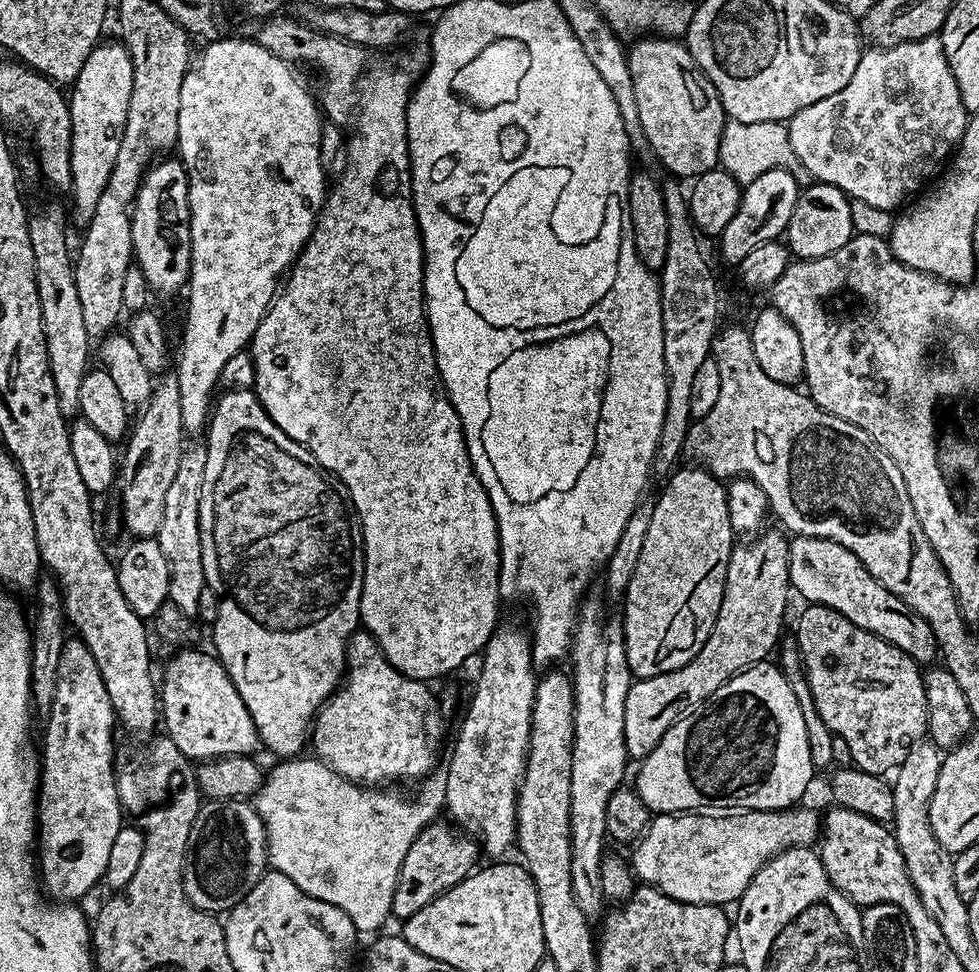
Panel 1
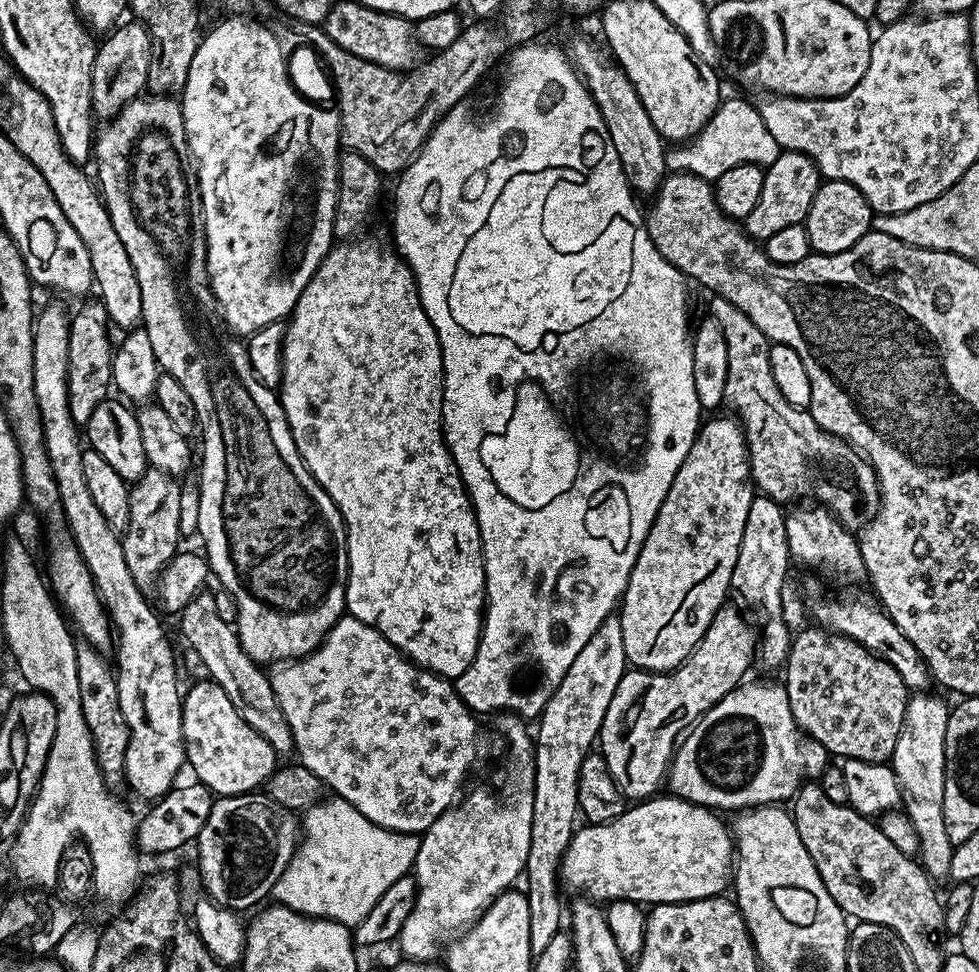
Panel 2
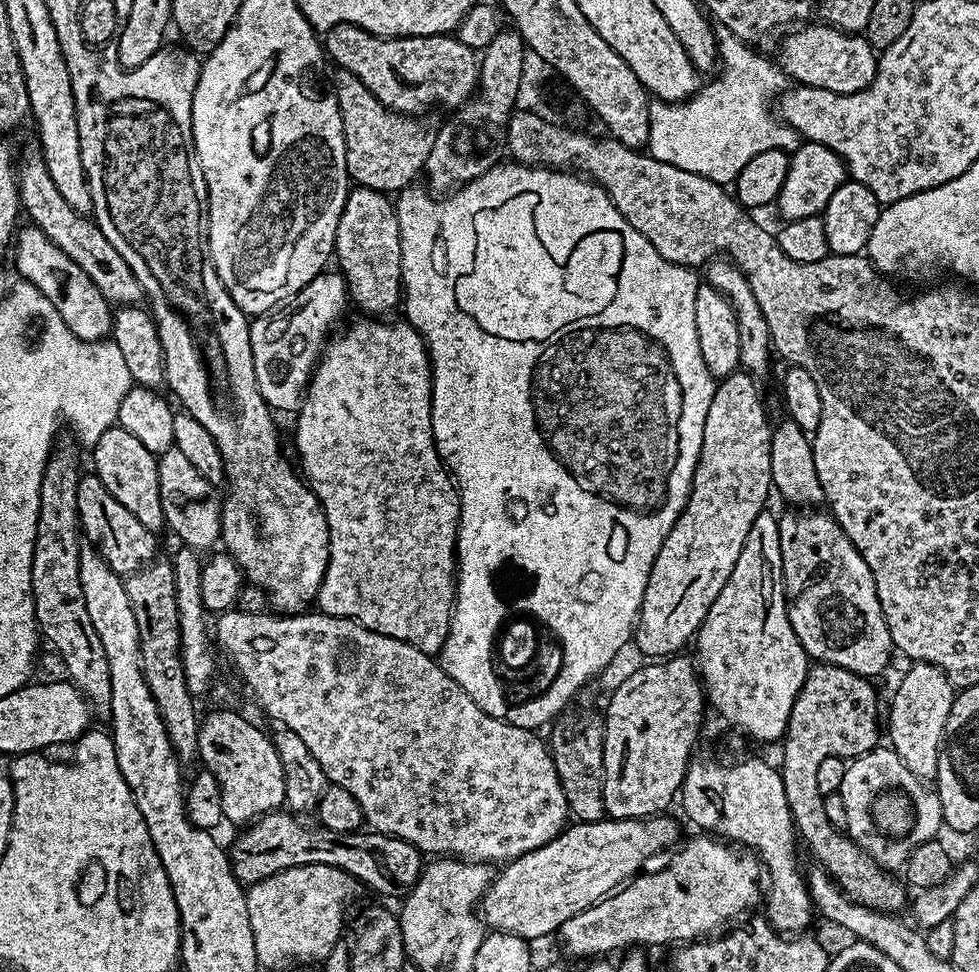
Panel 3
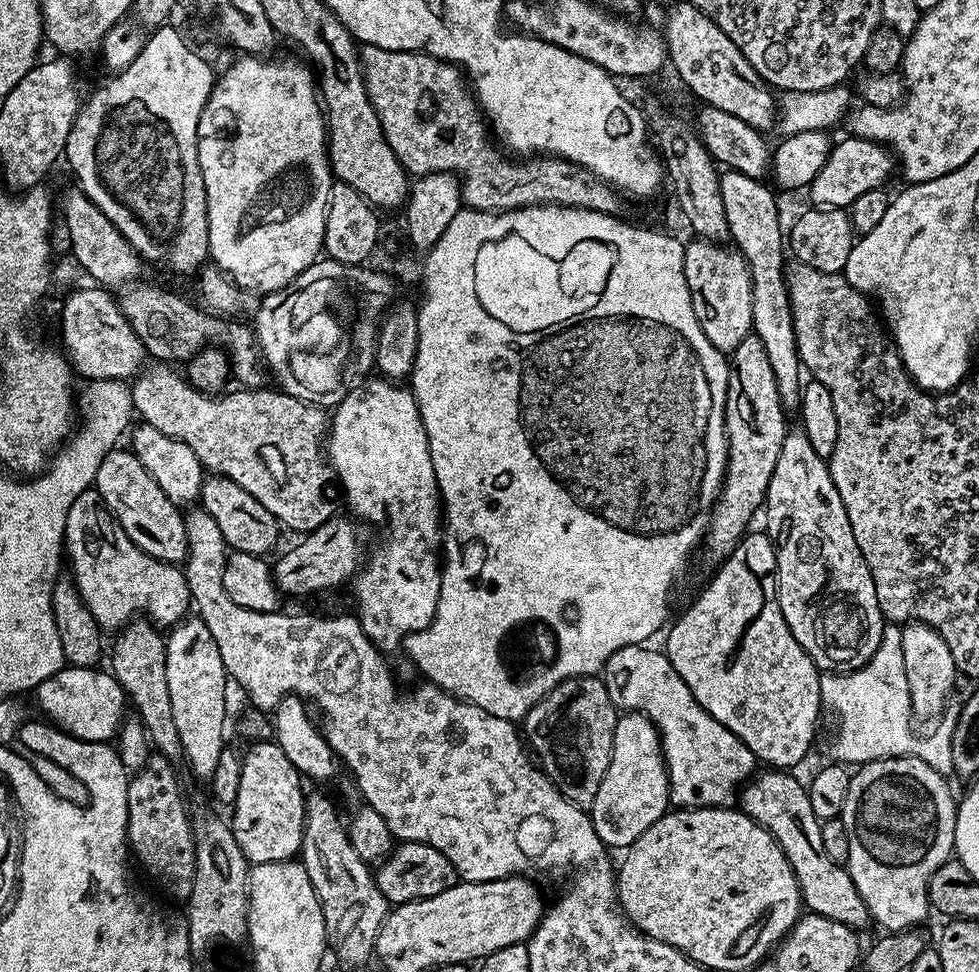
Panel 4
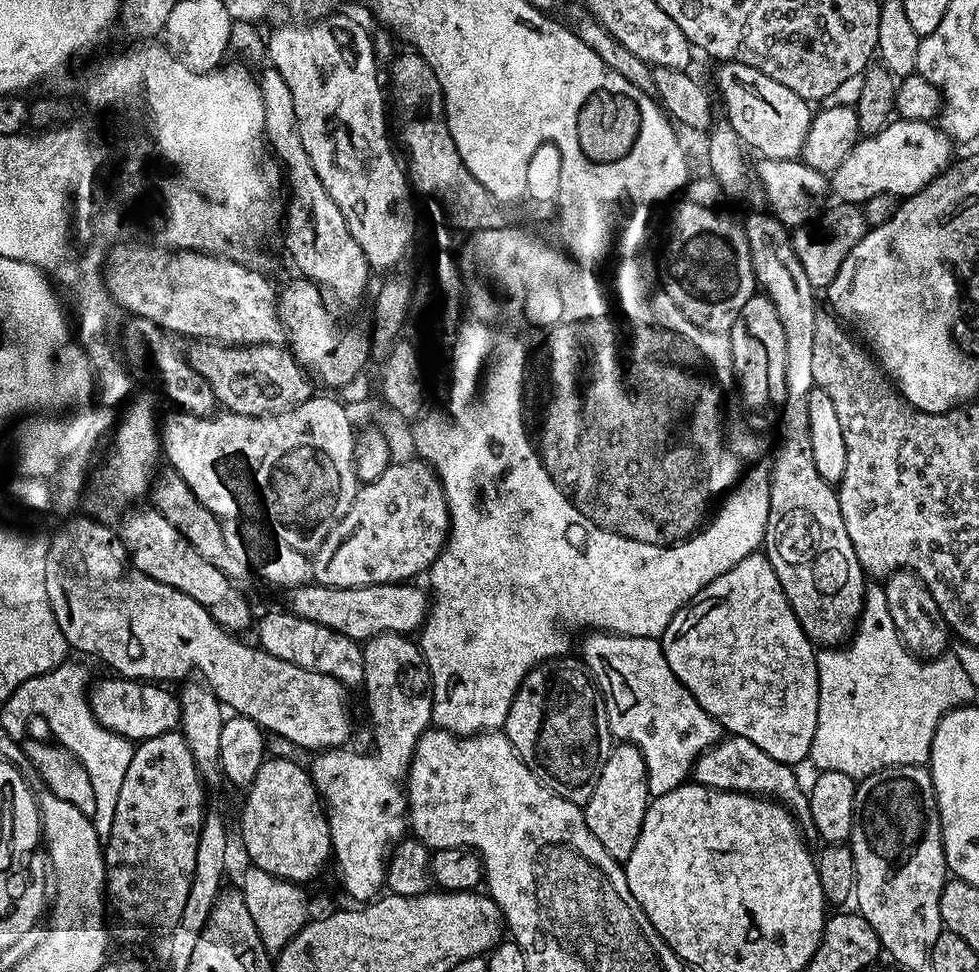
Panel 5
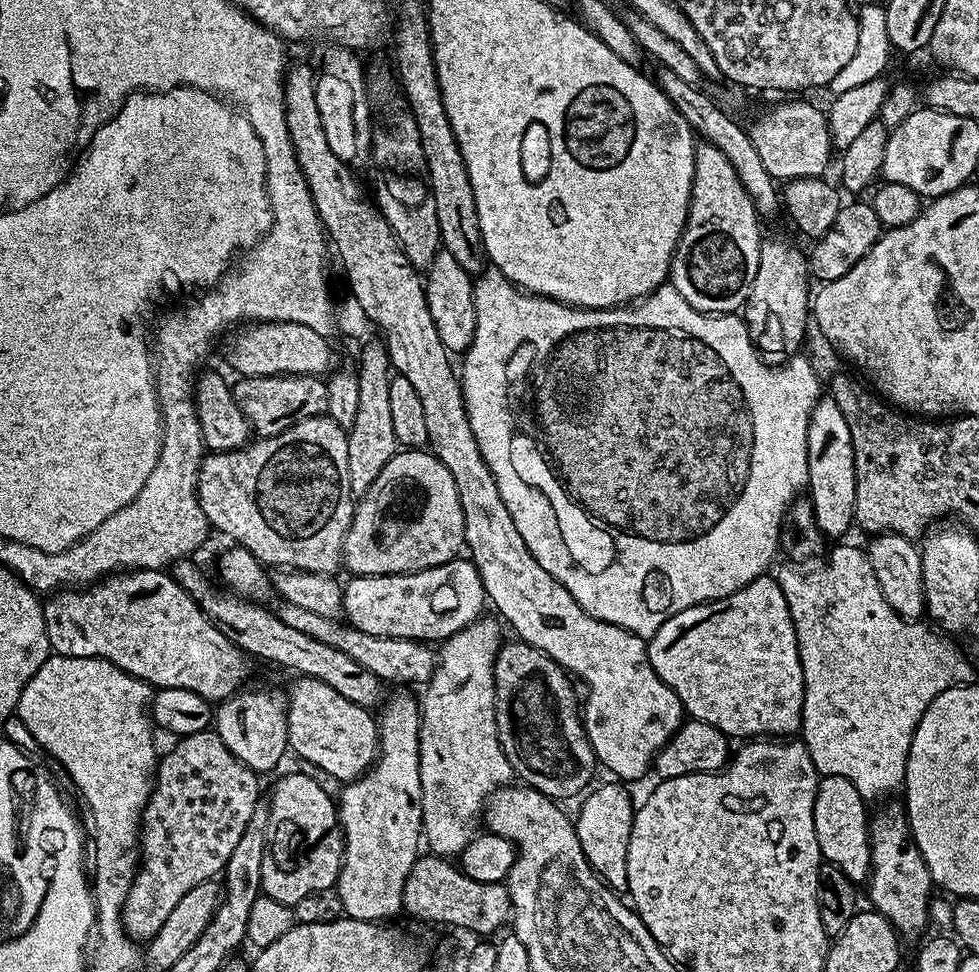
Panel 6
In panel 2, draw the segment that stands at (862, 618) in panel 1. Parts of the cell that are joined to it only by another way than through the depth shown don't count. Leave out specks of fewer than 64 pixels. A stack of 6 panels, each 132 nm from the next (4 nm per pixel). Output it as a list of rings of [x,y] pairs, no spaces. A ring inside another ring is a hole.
[[[796,506],[791,509],[784,517],[786,522],[786,542],[788,543],[788,554],[793,561],[796,560],[800,564],[805,564],[808,568],[817,568],[818,571],[824,572],[844,572],[844,576],[848,580],[865,579],[864,563],[862,562],[862,554],[860,553],[860,545],[857,537],[853,535],[849,529],[845,528],[839,520],[836,519],[834,513],[829,512],[823,506],[811,506],[812,508],[800,508],[804,506]]]

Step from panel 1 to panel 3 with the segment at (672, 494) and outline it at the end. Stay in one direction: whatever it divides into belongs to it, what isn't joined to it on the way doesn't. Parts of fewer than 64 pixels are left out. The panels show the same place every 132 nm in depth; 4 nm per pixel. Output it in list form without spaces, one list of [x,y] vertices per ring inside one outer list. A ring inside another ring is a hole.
[[[737,370],[731,372],[729,376],[723,377],[716,385],[716,393],[710,402],[710,411],[706,414],[706,426],[702,430],[702,450],[694,470],[688,501],[682,514],[674,522],[670,534],[666,534],[666,542],[662,542],[662,550],[658,550],[658,554],[654,558],[654,566],[650,570],[650,578],[646,582],[646,594],[642,598],[640,614],[634,629],[634,644],[637,644],[648,655],[648,658],[671,658],[677,655],[683,649],[680,647],[687,640],[689,643],[695,637],[697,630],[704,625],[704,619],[710,606],[714,606],[714,598],[718,598],[722,586],[726,586],[726,582],[730,578],[730,570],[734,570],[734,562],[738,562],[738,554],[742,554],[742,546],[746,542],[746,534],[750,534],[750,526],[754,526],[754,518],[758,518],[758,514],[765,511],[767,504],[764,503],[768,500],[768,492],[773,491],[772,475],[770,474],[770,442],[772,441],[773,425],[768,424],[768,416],[764,413],[764,400],[760,397],[756,384],[757,381],[747,372]]]

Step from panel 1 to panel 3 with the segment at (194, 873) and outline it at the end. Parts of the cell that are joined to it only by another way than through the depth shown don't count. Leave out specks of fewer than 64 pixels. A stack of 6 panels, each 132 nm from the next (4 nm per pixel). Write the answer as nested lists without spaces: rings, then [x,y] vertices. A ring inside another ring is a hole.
[[[287,810],[268,812],[251,821],[230,847],[232,872],[245,886],[251,886],[282,870],[303,864],[325,864],[340,868],[361,885],[373,888],[380,896],[407,896],[418,882],[426,863],[420,849],[397,836],[383,836],[375,830],[332,832],[329,828],[307,828],[303,819]]]

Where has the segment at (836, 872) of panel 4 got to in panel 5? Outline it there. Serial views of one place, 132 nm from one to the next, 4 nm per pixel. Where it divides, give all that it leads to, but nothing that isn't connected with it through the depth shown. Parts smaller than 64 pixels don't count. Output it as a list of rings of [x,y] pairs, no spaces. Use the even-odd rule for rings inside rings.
[[[725,735],[716,744],[711,744],[696,760],[692,767],[691,779],[707,788],[721,788],[723,792],[747,792],[771,798],[784,805],[798,821],[803,835],[808,838],[816,836],[816,828],[810,818],[807,791],[800,789],[800,780],[796,777],[797,769],[790,764],[770,758],[766,750],[758,750],[750,738]]]

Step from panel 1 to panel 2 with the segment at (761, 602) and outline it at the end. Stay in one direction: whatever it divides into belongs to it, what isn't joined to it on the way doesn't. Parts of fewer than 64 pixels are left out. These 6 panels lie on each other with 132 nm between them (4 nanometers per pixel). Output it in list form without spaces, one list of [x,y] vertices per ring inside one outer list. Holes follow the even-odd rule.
[[[725,606],[714,614],[706,634],[694,646],[688,657],[670,672],[645,672],[643,670],[625,671],[622,682],[618,682],[618,690],[614,690],[614,698],[610,698],[610,707],[606,710],[606,718],[600,727],[598,752],[603,756],[610,770],[610,778],[614,778],[614,786],[623,794],[625,801],[639,802],[650,800],[661,791],[665,783],[668,769],[672,767],[672,758],[676,755],[678,741],[700,717],[706,714],[726,694],[739,688],[744,676],[751,666],[752,660],[758,656],[758,632],[744,621],[744,616],[736,608]]]

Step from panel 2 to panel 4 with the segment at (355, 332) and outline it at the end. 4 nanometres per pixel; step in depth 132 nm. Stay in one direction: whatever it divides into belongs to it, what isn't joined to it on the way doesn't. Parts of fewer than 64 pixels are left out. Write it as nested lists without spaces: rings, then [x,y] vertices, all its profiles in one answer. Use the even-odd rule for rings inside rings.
[[[383,378],[371,379],[365,379],[348,392],[331,413],[326,455],[336,472],[346,504],[348,500],[347,511],[357,521],[365,520],[380,528],[380,536],[384,539],[377,542],[369,556],[367,553],[366,563],[356,573],[351,588],[362,630],[381,652],[391,654],[401,647],[411,632],[428,628],[436,617],[442,571],[442,501],[415,396],[399,383]]]

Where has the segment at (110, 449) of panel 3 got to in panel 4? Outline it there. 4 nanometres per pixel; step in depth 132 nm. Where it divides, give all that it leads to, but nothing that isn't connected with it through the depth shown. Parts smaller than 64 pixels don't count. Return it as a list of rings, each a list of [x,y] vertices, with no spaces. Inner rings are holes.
[[[131,450],[120,451],[110,451],[106,458],[102,458],[102,466],[98,466],[94,485],[96,492],[102,494],[104,505],[111,510],[122,530],[126,530],[130,542],[138,546],[138,550],[167,564],[179,565],[188,554],[185,513],[172,504],[166,494],[162,494],[162,486],[150,478],[146,466],[138,462]]]

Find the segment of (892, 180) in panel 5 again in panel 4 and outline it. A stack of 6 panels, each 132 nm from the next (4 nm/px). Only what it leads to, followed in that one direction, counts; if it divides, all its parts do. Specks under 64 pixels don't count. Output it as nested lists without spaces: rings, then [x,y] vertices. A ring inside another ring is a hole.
[[[849,135],[848,140],[833,143],[832,153],[826,158],[826,166],[818,170],[814,182],[809,184],[806,195],[817,208],[843,208],[854,202],[854,198],[866,194],[866,190],[884,188],[888,175],[894,172],[894,157],[883,144],[863,140]]]

